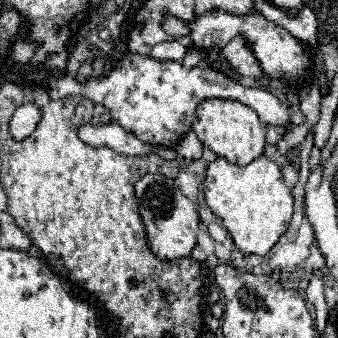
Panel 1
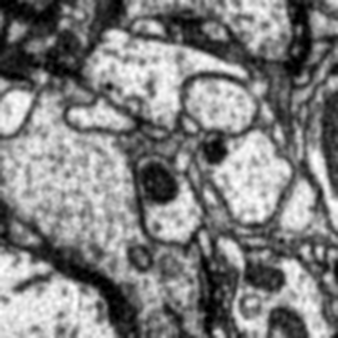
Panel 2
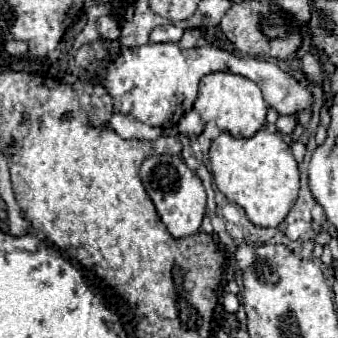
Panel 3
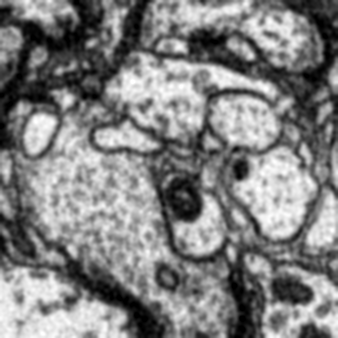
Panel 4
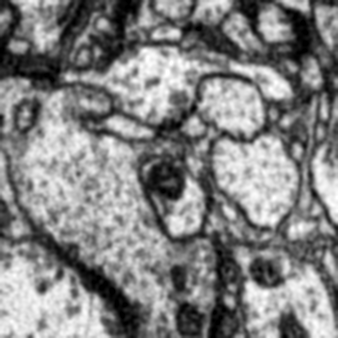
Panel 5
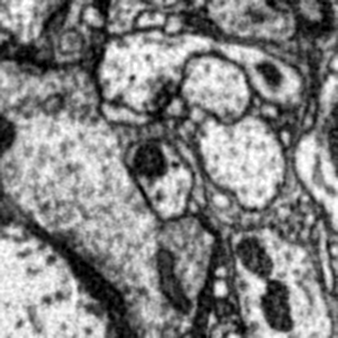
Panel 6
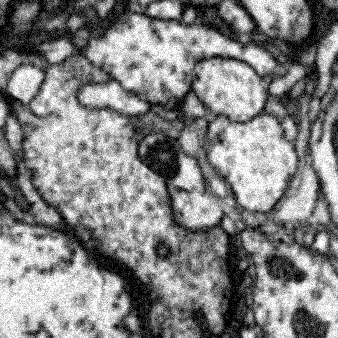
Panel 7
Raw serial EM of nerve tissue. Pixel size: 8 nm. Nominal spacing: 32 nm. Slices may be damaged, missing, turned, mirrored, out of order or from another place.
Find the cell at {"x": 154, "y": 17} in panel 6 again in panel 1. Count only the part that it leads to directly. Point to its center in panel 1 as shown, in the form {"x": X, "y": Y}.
{"x": 165, "y": 51}

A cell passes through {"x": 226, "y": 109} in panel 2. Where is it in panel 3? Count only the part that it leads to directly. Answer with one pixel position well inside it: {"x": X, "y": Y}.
{"x": 237, "y": 106}

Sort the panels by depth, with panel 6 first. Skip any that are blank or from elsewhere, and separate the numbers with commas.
6, 3, 5, 1, 7, 4, 2

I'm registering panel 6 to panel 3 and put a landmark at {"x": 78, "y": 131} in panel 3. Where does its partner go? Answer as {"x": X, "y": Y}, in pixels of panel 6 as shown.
{"x": 64, "y": 119}

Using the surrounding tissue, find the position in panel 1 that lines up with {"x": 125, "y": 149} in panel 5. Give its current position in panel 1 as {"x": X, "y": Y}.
{"x": 120, "y": 163}

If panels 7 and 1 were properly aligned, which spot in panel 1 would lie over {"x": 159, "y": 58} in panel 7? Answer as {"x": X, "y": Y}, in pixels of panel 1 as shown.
{"x": 160, "y": 100}

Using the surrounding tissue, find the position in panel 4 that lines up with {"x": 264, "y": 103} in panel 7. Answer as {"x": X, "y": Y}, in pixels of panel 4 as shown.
{"x": 279, "y": 132}

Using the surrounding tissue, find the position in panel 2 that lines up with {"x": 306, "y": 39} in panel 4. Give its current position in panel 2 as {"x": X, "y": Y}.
{"x": 283, "y": 22}

